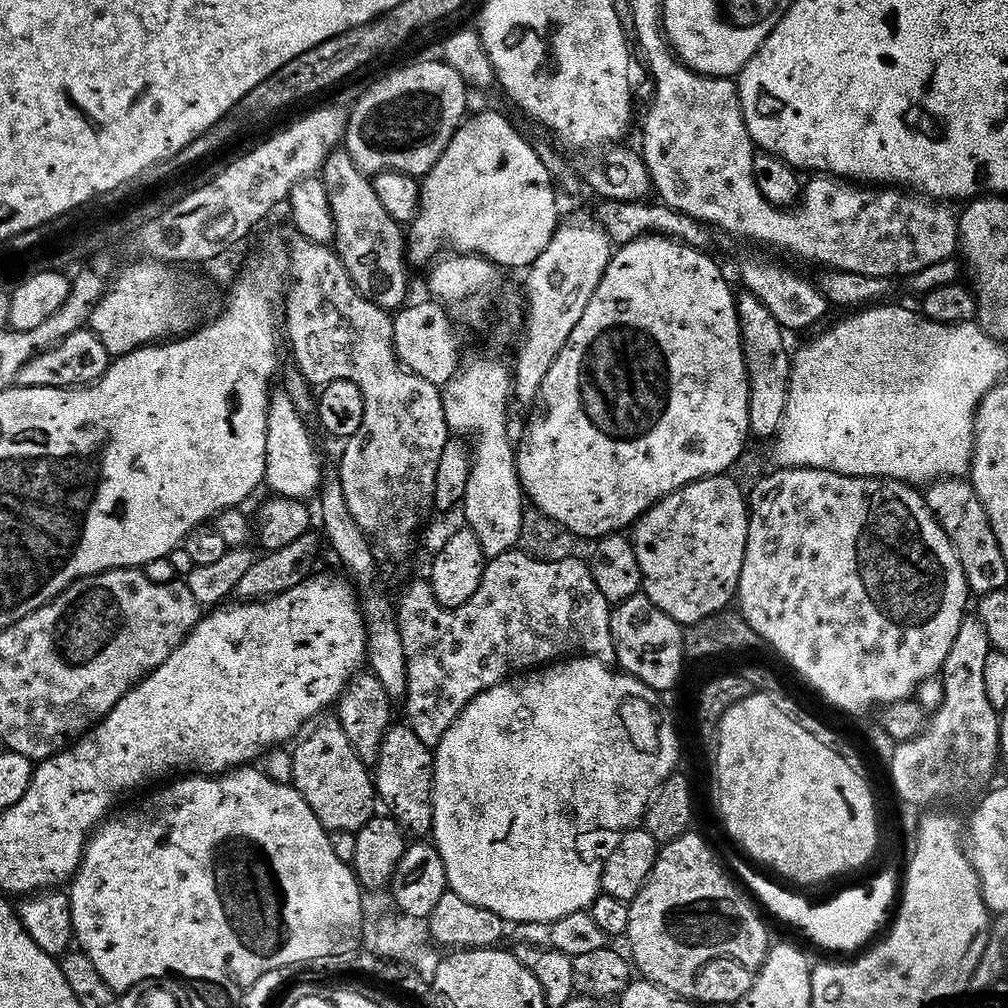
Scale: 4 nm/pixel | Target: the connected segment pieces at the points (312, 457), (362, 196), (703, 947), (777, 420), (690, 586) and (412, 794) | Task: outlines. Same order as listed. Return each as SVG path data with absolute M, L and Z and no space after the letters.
M284 390L272 393L268 425L266 426L266 474L264 484L272 487L277 497L287 500L311 501L325 481L326 470L320 465L320 452L312 441L308 420L295 408L291 396Z
M347 151L333 152L324 165L322 179L334 214L334 248L356 289L384 311L399 311L405 307L408 296L406 234L403 227L382 209L382 202L379 202L371 181L354 166Z
M689 830L682 838L661 847L648 884L628 904L629 928L626 942L632 947L631 963L637 973L640 971L639 975L643 979L665 988L672 996L691 1000L696 1006L736 1006L743 996L750 994L768 957L770 939L763 918L756 913L757 905L751 900L752 905L740 893L741 885L731 878L716 861L711 846L702 837L695 836L695 831Z
M744 290L737 295L736 309L750 386L750 432L755 439L757 436L760 440L771 441L784 421L792 377L793 357L790 352L788 356L788 344L784 341L786 329L750 291Z
M708 476L671 492L645 512L630 532L644 579L643 595L682 626L719 615L740 591L750 504L746 492L730 477Z
M400 722L388 729L382 742L380 756L374 765L376 795L381 801L392 800L390 815L400 823L405 833L412 838L432 836L434 810L432 809L432 783L436 757L433 749L427 748L407 723Z

